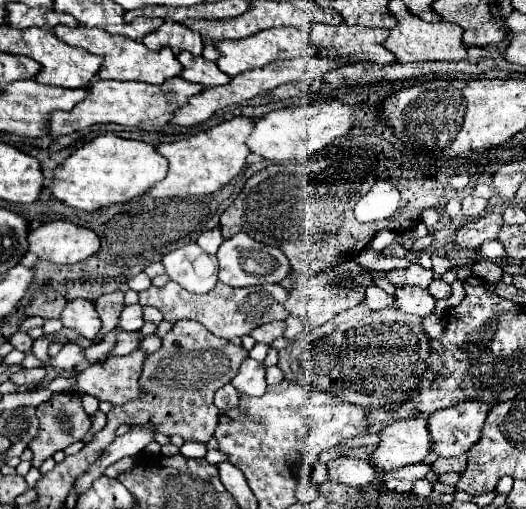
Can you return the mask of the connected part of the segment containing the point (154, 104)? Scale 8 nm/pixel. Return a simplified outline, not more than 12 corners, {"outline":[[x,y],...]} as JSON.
{"outline":[[96,80],[48,134],[92,124],[166,126],[200,84]]}

